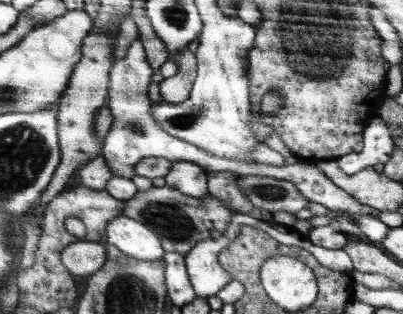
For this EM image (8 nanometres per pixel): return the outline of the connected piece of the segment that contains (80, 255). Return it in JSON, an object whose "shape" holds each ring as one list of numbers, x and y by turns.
{"shape":[[76,239,62,253,62,262,76,276,99,271,106,261,106,244,95,241]]}

